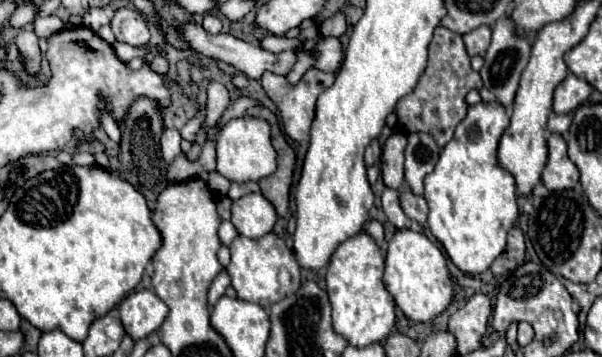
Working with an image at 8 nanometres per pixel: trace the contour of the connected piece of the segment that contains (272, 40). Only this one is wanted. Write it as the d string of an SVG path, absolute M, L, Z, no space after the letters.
M266 36L262 42L260 42L260 46L264 48L264 50L270 50L270 52L284 52L284 50L292 50L292 52L296 52L296 50L300 50L302 48L302 42L298 40L298 38L294 38L294 40L288 40L288 38L284 38L284 36Z

